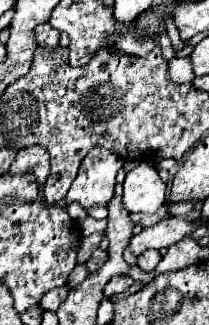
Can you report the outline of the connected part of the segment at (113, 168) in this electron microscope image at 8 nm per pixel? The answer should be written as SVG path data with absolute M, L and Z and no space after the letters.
M92 149L84 157L76 179L64 197L64 203L80 203L84 209L108 205L114 195L116 173L122 169L122 163L124 161L108 149Z

